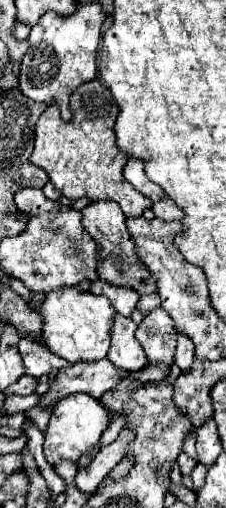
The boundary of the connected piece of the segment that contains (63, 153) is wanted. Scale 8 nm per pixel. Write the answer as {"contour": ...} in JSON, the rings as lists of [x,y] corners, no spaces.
{"contour":[[[89,80],[81,84],[71,96],[71,112],[73,118],[69,122],[61,120],[57,104],[49,104],[35,126],[35,146],[31,154],[31,162],[43,168],[49,180],[61,190],[63,196],[77,200],[87,196],[89,200],[115,200],[125,216],[139,218],[145,208],[151,206],[151,200],[123,178],[121,170],[127,162],[127,156],[117,150],[113,124],[117,118],[117,104],[107,86],[99,80]]]}

